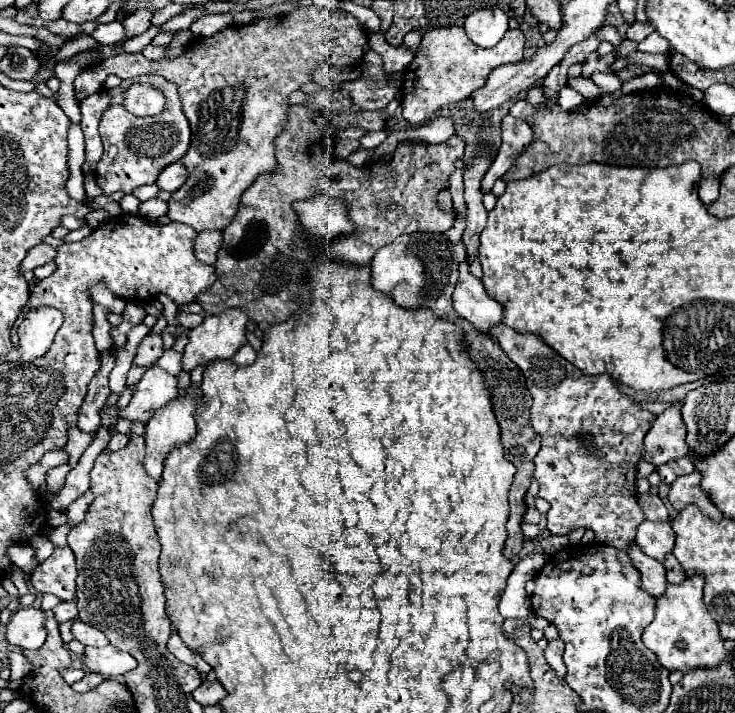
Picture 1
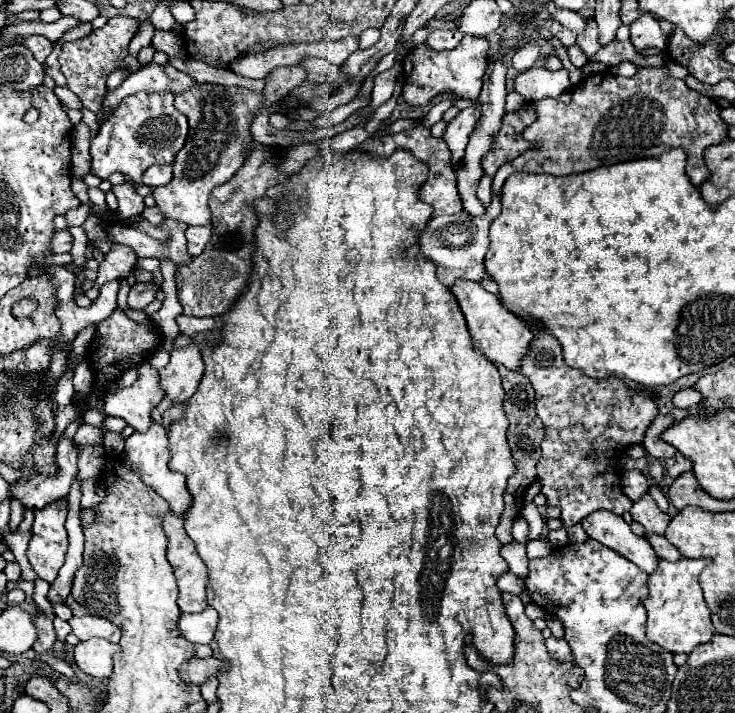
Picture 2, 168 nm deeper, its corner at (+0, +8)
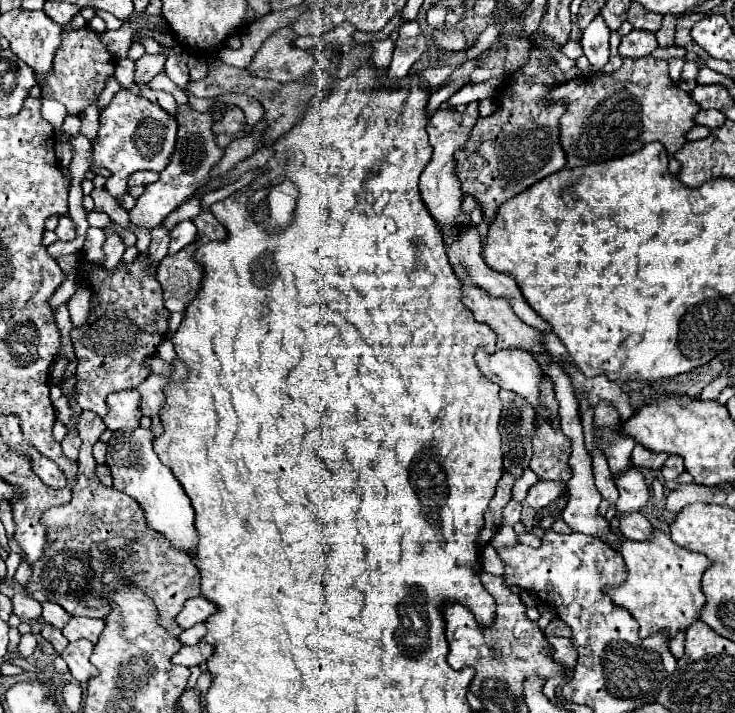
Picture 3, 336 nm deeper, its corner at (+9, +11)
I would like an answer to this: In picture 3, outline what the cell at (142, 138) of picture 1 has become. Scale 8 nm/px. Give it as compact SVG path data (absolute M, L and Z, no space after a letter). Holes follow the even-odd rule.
M120 89L114 99L100 113L100 129L92 143L90 163L96 167L108 167L112 177L106 181L106 191L118 199L128 193L128 177L140 169L162 171L168 165L168 157L176 143L176 119L160 105L144 99L132 89Z

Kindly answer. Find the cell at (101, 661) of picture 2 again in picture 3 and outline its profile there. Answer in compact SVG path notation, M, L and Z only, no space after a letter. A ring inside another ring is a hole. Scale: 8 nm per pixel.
M76 641L76 643L70 643L60 655L64 657L64 661L68 663L68 669L72 673L72 677L80 683L86 683L90 677L94 677L98 671L96 667L90 663L90 655L92 655L92 649L94 649L94 643L90 641Z

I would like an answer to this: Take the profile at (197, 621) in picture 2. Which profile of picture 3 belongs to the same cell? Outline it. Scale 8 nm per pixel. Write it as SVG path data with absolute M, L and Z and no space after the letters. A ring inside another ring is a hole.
M196 597L196 599L190 599L186 601L184 609L178 613L176 617L176 623L182 627L182 629L190 629L194 627L196 623L204 623L212 613L216 611L216 605L212 605L208 599L204 597Z

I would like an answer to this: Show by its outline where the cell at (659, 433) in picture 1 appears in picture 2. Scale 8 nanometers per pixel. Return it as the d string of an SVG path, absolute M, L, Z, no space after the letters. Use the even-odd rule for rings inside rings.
M657 416L653 420L653 424L647 428L645 432L645 440L643 440L643 448L645 452L651 456L651 458L657 458L657 460L667 460L671 456L677 454L677 450L671 446L671 444L665 444L661 440L661 432L669 426L673 426L673 418L671 416Z

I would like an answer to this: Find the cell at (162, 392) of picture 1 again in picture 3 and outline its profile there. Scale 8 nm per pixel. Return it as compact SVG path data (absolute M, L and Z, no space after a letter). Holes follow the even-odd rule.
M124 389L110 393L106 397L108 415L104 417L104 423L110 431L130 431L140 427L140 393L136 389Z

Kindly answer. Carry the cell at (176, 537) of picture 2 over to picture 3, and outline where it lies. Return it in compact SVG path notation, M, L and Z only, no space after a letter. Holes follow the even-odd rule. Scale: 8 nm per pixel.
M82 411L76 429L82 437L82 447L78 459L78 477L76 485L72 487L72 501L44 513L42 521L48 525L48 545L44 557L32 567L32 579L26 589L36 601L58 603L70 615L104 619L110 609L106 601L100 599L100 575L106 569L104 563L108 553L116 551L124 573L130 575L136 585L144 587L154 599L160 611L160 625L178 637L182 629L176 625L174 617L184 609L188 599L200 595L198 569L188 553L176 549L162 533L148 529L148 523L144 523L144 511L140 505L136 505L134 497L128 497L114 487L104 487L98 481L94 473L96 461L92 457L92 447L106 431L104 421L92 411Z

